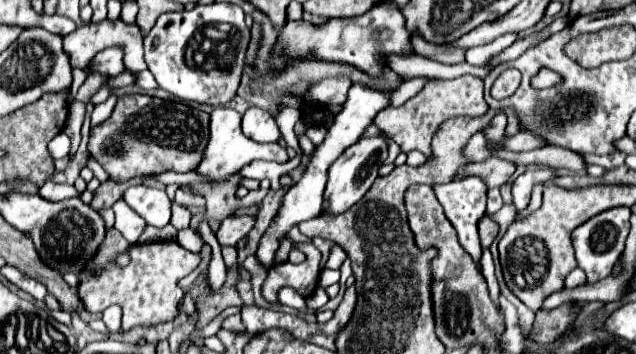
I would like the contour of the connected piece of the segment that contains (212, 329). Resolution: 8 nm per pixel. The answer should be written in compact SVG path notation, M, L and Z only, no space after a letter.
M232 306L232 307L226 308L218 316L216 316L214 320L212 320L212 322L210 322L208 326L204 328L204 330L200 330L200 336L216 336L216 334L218 334L218 330L220 330L220 327L223 321L229 315L232 315L238 312L240 312L240 306Z

